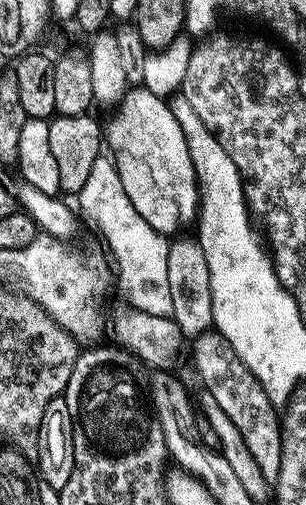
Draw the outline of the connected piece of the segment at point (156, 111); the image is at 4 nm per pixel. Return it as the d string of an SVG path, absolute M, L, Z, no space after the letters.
M143 88L129 89L115 114L108 126L106 124L106 144L112 148L110 157L116 164L122 188L126 188L126 196L130 196L130 204L134 204L138 216L142 216L154 232L176 236L172 234L197 221L200 209L200 184L196 180L194 163L190 160L190 148L186 148L186 136L182 136L182 127L178 120L174 120L172 107L165 99Z

